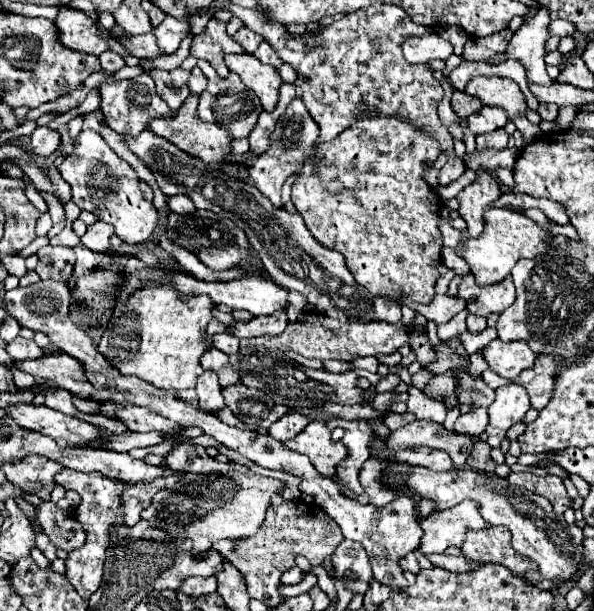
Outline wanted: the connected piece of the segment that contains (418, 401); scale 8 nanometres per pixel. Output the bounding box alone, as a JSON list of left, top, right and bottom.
[407,387,447,423]

